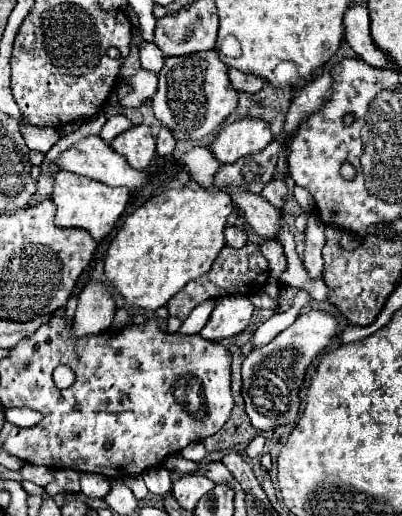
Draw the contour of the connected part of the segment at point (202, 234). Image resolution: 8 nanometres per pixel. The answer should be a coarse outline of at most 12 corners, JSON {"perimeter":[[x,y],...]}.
{"perimeter":[[170,189],[104,259],[126,303],[156,311],[210,271],[232,197]]}

